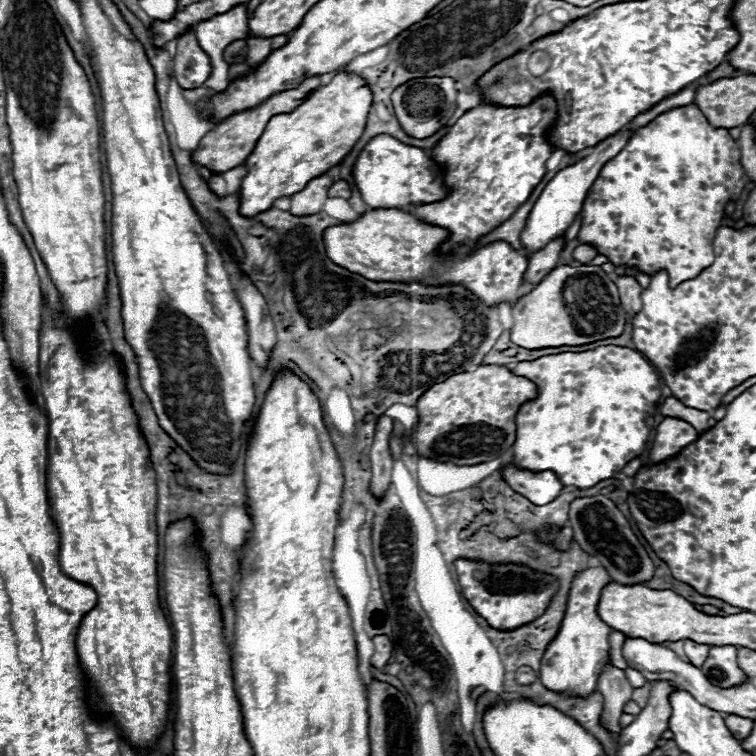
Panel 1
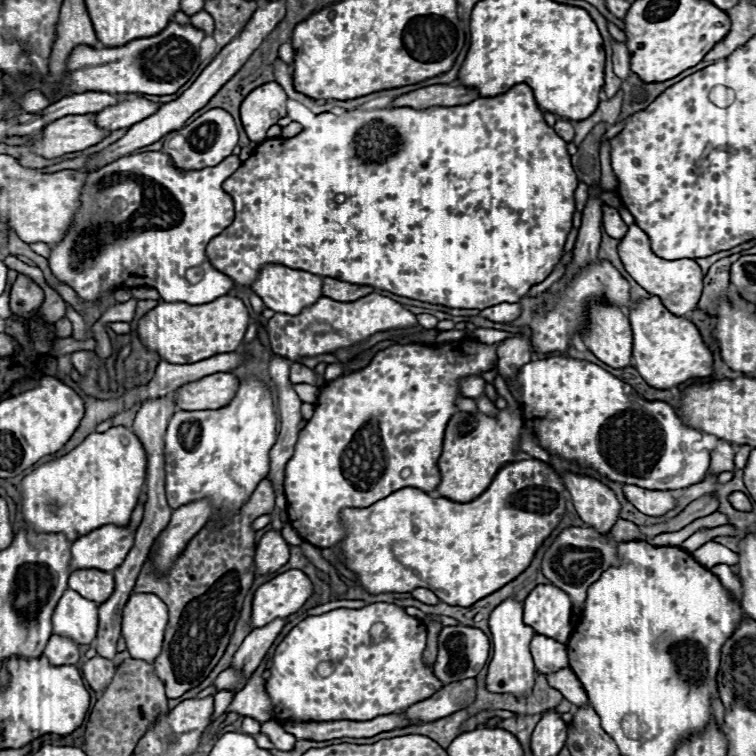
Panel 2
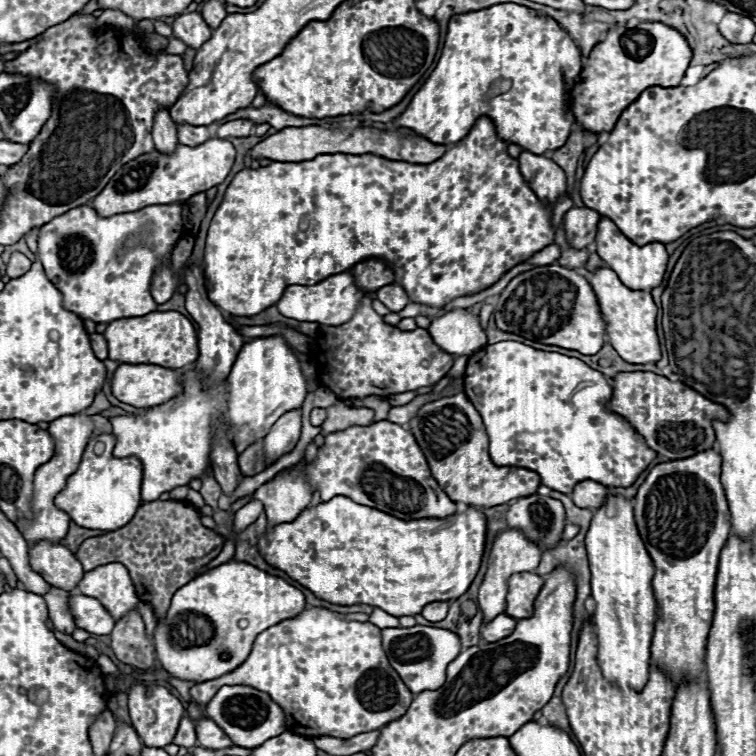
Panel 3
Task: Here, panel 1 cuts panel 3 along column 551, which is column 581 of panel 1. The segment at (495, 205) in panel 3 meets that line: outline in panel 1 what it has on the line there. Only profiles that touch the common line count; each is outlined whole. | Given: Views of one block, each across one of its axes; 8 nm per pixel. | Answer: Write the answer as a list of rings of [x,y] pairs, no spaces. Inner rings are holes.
[[[678,106],[658,114],[650,124],[638,128],[628,144],[600,170],[600,176],[588,190],[582,204],[580,244],[590,244],[614,266],[636,268],[648,276],[660,270],[668,272],[670,288],[696,278],[712,264],[712,240],[720,228],[726,200],[738,200],[746,182],[740,164],[740,146],[726,128],[714,128],[698,106]]]

